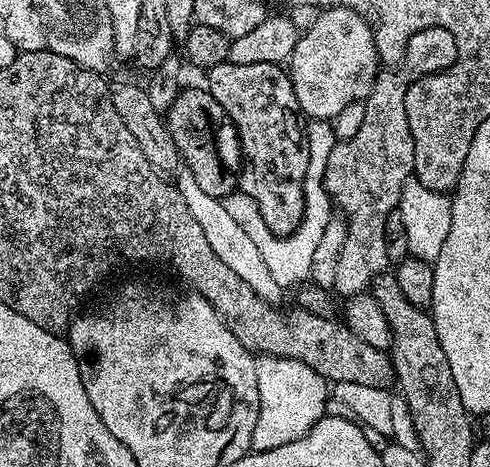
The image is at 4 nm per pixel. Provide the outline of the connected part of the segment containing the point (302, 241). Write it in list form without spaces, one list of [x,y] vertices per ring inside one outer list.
[[[313,119],[307,122],[305,126],[305,143],[308,149],[308,161],[306,177],[303,179],[304,213],[303,220],[291,235],[276,236],[263,220],[261,211],[258,209],[258,205],[255,205],[254,199],[244,192],[235,191],[222,201],[230,217],[232,217],[238,225],[241,225],[242,229],[249,234],[250,241],[254,242],[254,245],[257,246],[263,261],[269,266],[270,273],[273,274],[274,281],[277,281],[282,289],[288,289],[288,287],[290,289],[299,286],[301,283],[307,282],[311,278],[314,257],[317,256],[318,247],[321,245],[326,232],[331,228],[332,223],[330,223],[330,221],[332,219],[332,211],[334,215],[334,204],[329,194],[326,193],[325,173],[326,164],[330,159],[330,153],[333,152],[333,147],[337,142],[335,124],[331,120]]]

